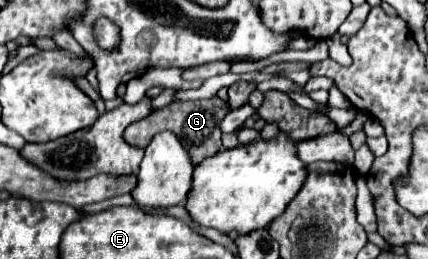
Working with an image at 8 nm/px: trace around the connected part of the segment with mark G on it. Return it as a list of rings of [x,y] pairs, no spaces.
[[[210,97],[210,99],[200,99],[200,101],[174,101],[174,103],[170,103],[162,109],[152,111],[142,121],[132,123],[124,131],[124,139],[134,147],[146,147],[156,133],[172,131],[172,133],[178,135],[182,145],[190,151],[192,163],[198,165],[202,159],[210,157],[210,155],[214,155],[222,149],[220,123],[226,117],[226,113],[230,113],[230,105],[228,105],[228,101],[222,101],[220,97]]]

